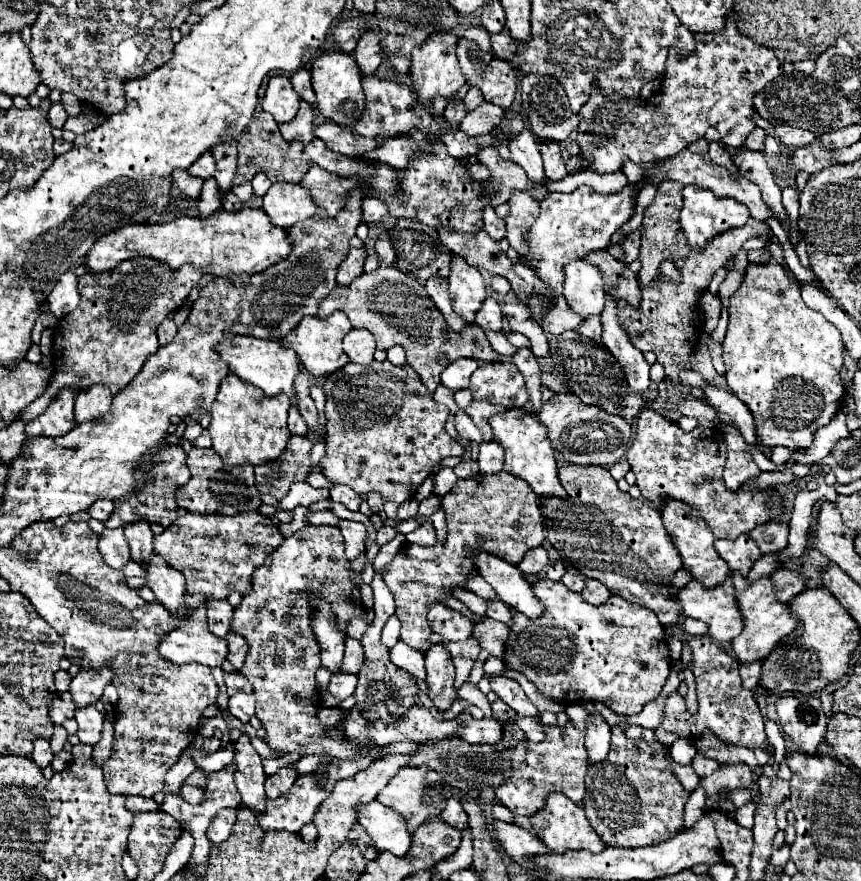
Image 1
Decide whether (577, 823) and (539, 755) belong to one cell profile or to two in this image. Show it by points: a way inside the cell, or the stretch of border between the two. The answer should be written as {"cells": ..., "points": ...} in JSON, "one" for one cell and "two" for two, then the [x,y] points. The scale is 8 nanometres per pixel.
{"cells":"two","points":[[531,817],[543,809],[548,796],[554,792],[564,793],[574,804],[583,805]]}

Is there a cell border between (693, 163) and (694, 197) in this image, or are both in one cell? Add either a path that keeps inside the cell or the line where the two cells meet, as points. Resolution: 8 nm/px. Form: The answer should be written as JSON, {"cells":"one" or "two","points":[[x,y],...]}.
{"cells":"two","points":[[685,185],[704,187],[705,189],[711,190],[718,198],[735,198],[738,202],[745,204],[749,208],[749,217]]}

